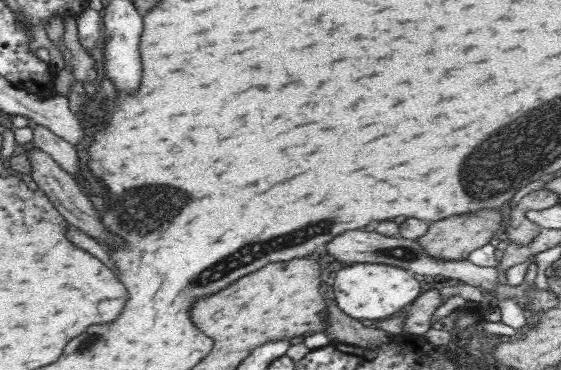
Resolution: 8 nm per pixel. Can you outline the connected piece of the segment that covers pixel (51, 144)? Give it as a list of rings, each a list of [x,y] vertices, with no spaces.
[[[43,125],[35,126],[33,131],[34,140],[31,145],[51,155],[71,176],[75,174],[77,178],[81,178],[81,182],[85,182],[85,178],[79,176],[79,154],[69,142],[64,141]]]

